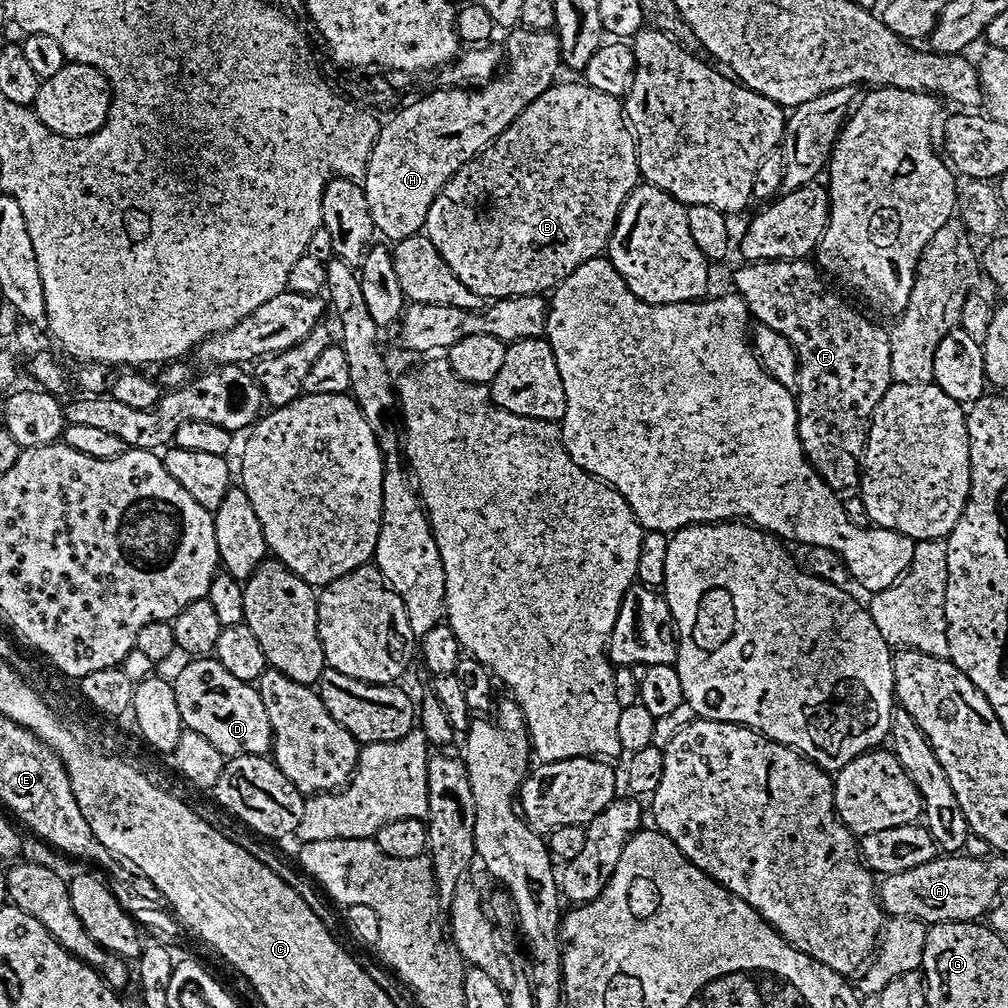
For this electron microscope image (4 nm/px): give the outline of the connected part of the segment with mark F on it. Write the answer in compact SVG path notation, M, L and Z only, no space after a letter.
M811 259L757 260L741 265L736 272L735 291L746 302L751 319L785 336L796 351L800 369L794 395L798 434L804 447L804 456L830 487L837 490L851 489L862 472L866 422L871 421L882 394L886 394L894 382L889 329L867 320L854 305L847 304L838 293L831 292L820 281L821 269Z

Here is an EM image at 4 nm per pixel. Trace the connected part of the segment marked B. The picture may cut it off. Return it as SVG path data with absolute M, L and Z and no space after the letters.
M556 82L551 88L538 95L534 101L514 118L514 122L492 143L484 147L476 159L463 164L455 174L442 186L442 190L434 198L434 202L428 211L428 223L426 234L430 242L438 250L438 254L454 270L463 284L474 294L481 298L503 300L510 296L534 296L547 293L556 287L561 280L566 279L574 269L582 266L582 262L593 260L607 249L608 239L616 225L618 214L626 202L626 198L641 183L640 167L638 166L638 154L636 153L636 137L624 115L621 101L610 94L602 94L602 90L594 90L589 84L577 82L577 84L561 84Z

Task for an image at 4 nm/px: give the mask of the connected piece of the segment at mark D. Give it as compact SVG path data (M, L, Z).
M192 658L172 680L178 714L189 732L202 734L225 758L233 756L268 756L272 750L270 718L262 706L260 689L255 683L234 678L226 666L214 658Z

